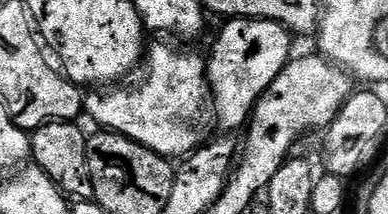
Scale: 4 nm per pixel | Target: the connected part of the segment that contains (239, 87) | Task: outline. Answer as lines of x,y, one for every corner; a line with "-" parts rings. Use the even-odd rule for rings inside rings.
229,19
223,24
220,36
212,47
212,56
206,59
206,70
208,72
208,86
210,88
210,107
216,110
216,119
225,127
225,132
236,133
251,120
252,111
256,103
262,97
262,93
282,73
284,66
293,58
292,42
294,36
291,31
286,30
281,23
266,21
265,19

